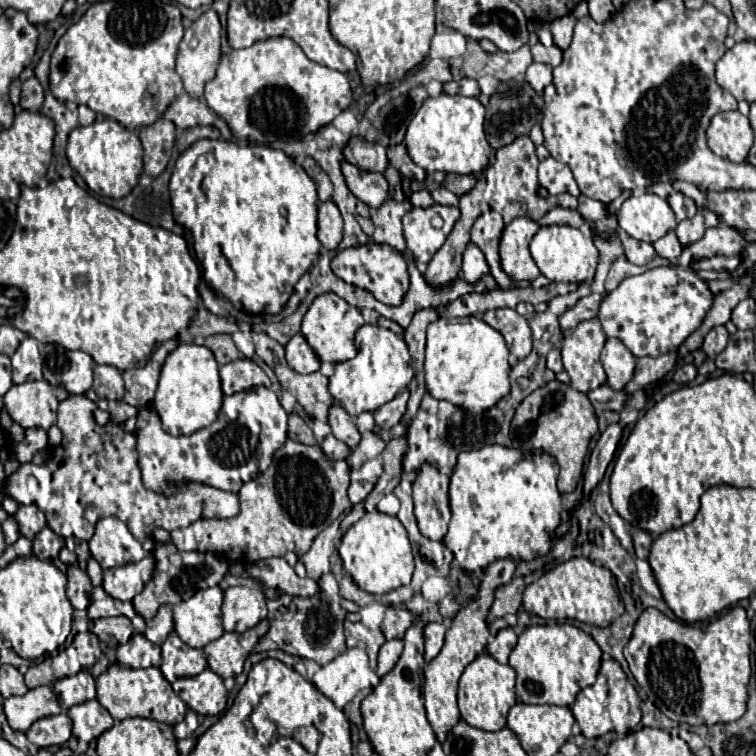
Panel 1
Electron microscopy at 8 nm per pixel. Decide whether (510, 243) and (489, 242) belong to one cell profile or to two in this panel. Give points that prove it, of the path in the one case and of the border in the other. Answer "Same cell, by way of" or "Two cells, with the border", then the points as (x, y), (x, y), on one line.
Two cells, with the border (505, 225), (499, 240), (498, 253), (501, 268), (513, 280), (528, 281), (530, 283)

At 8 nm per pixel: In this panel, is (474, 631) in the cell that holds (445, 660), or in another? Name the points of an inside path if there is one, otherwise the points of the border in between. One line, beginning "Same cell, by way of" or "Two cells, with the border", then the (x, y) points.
Same cell, by way of (463, 630)

